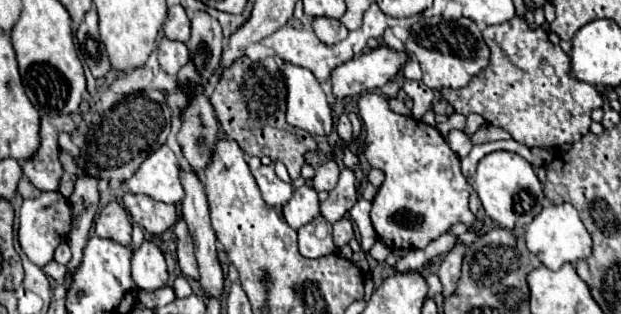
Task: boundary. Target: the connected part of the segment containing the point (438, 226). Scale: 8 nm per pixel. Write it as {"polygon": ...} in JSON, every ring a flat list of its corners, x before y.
{"polygon":[[363,93,357,101,357,107,365,127,367,147,364,156,372,168,380,169,385,173,385,181,379,187,371,207,371,223,377,237,389,249,423,249,431,239,437,239,439,235,447,233,447,229,457,221,463,221,469,227,475,221,475,215,467,207,471,185,467,183,467,179,459,169,459,157,451,151,443,135,427,123,391,111,387,97,377,93]]}

